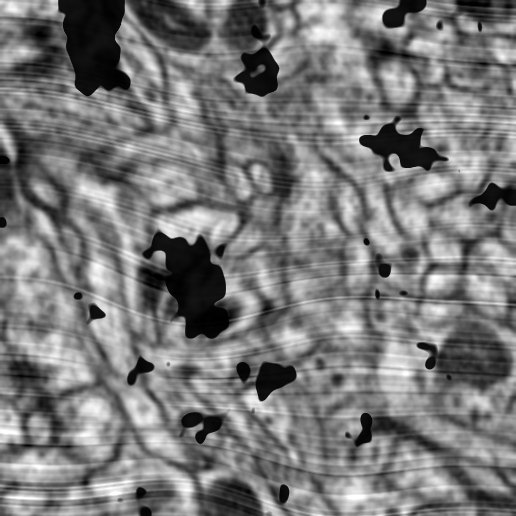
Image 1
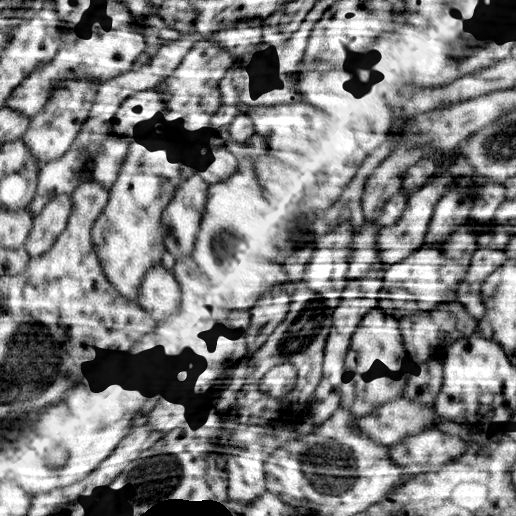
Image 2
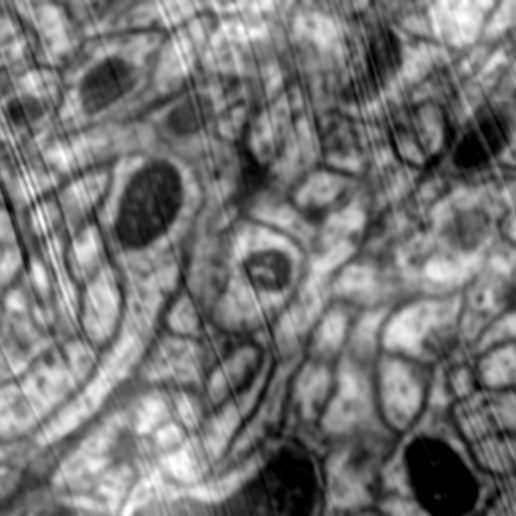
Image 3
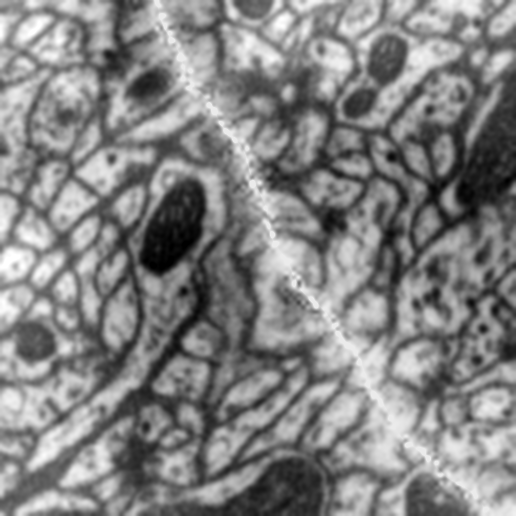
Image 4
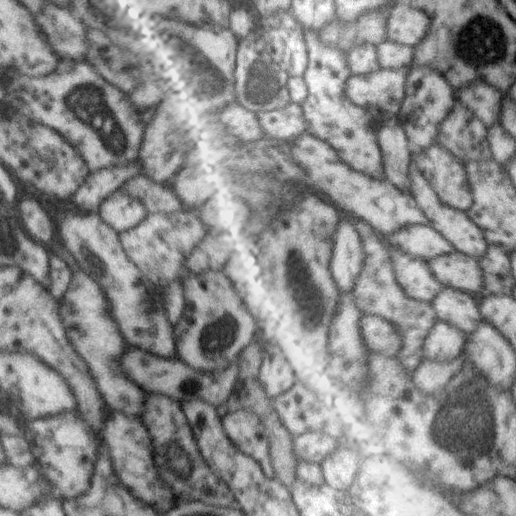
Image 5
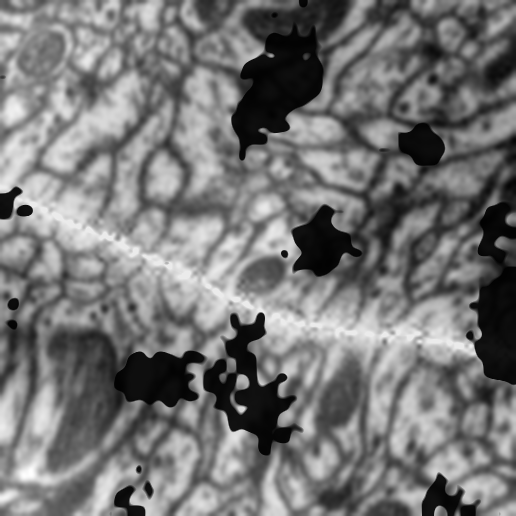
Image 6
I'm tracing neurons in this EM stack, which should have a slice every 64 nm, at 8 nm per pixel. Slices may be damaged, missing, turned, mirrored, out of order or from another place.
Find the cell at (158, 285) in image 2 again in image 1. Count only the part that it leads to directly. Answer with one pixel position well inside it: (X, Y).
(291, 337)

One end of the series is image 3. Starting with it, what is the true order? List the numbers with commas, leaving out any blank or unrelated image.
3, 4, 5, 1, 6, 2

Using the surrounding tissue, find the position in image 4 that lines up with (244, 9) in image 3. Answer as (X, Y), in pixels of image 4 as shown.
(266, 28)

